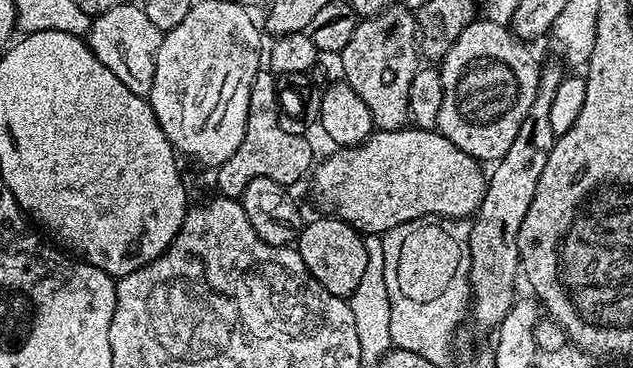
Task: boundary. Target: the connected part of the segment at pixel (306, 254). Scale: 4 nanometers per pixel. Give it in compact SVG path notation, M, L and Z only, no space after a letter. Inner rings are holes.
M327 214L319 217L321 220L310 219L301 228L298 237L298 251L302 262L306 262L306 270L330 294L348 298L357 289L358 282L366 269L366 247L364 237L344 220Z

